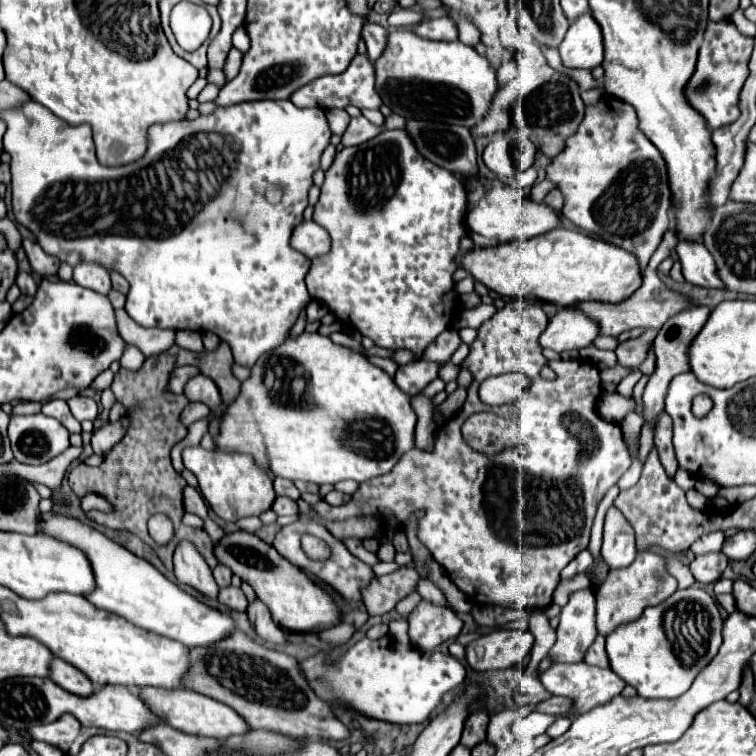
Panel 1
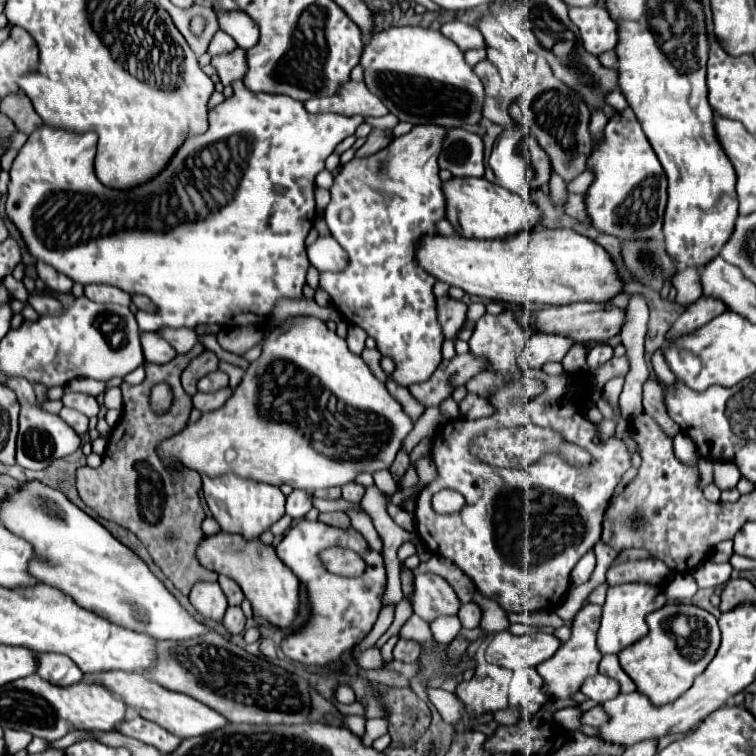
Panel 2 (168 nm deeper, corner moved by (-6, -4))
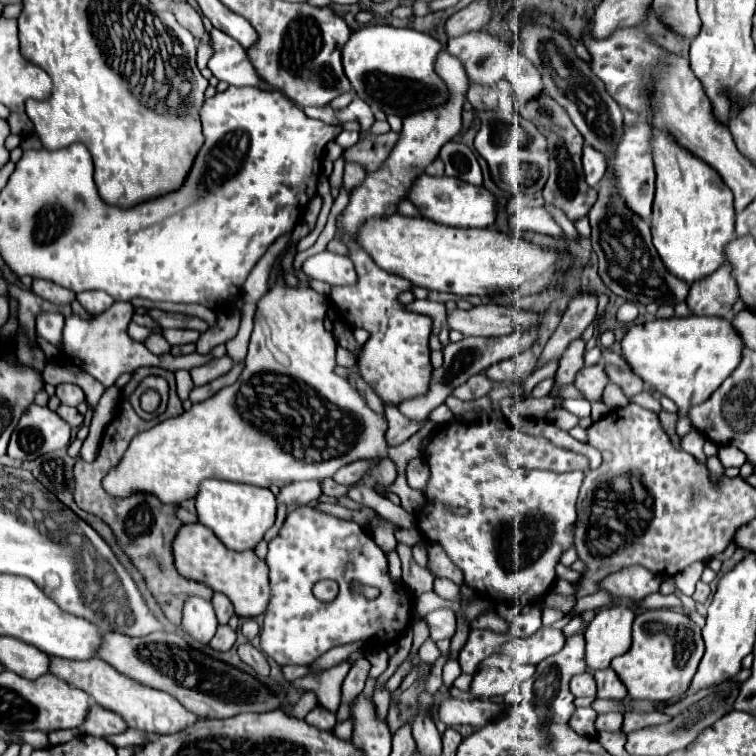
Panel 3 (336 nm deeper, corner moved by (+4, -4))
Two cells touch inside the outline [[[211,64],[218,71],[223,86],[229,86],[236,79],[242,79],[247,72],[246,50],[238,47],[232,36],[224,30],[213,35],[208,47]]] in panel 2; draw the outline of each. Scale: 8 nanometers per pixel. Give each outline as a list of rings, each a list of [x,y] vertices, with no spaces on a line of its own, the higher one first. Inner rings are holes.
[[[220,30],[213,35],[208,47],[208,52],[212,59],[219,57],[220,54],[231,54],[236,48],[238,48],[238,46],[232,36],[229,36],[224,30]]]
[[[238,47],[231,54],[220,54],[212,58],[211,64],[218,71],[218,76],[223,86],[229,86],[236,79],[242,79],[247,72],[246,50]]]

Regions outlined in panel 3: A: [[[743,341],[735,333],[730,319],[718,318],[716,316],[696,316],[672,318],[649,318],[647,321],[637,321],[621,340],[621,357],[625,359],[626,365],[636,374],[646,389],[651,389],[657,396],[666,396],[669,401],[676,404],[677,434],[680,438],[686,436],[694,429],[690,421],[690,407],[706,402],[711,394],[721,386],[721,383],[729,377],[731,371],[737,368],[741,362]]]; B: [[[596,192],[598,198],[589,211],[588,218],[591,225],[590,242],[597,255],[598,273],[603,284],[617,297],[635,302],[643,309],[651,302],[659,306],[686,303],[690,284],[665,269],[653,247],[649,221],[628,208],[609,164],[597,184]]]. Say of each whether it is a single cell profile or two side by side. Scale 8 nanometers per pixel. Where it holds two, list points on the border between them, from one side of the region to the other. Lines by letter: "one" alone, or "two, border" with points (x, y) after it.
A: one
B: one

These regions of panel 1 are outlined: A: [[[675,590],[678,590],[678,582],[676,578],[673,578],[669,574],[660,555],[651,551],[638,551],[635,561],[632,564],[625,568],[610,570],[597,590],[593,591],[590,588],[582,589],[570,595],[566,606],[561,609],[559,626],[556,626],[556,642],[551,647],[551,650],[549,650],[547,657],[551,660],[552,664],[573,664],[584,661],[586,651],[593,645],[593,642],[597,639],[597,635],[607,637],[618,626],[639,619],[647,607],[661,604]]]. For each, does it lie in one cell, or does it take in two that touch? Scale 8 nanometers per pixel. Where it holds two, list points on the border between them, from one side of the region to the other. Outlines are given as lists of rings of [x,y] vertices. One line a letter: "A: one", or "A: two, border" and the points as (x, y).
A: two, border (594, 591), (595, 628), (598, 634)

